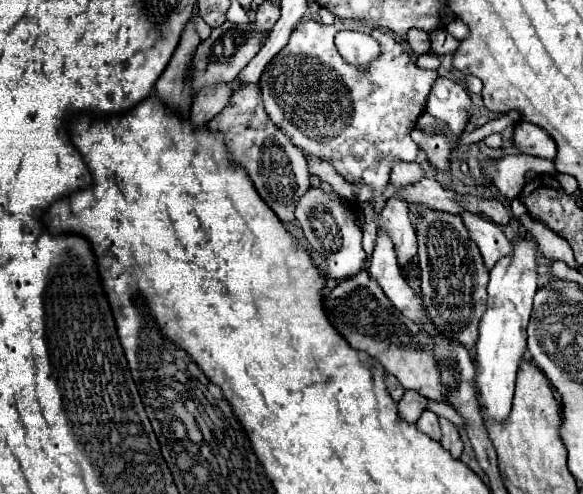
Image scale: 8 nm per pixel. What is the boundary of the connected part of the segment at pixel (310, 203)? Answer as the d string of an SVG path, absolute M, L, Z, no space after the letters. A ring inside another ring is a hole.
M317 185L309 189L309 193L305 193L295 209L295 217L299 221L299 225L303 227L303 233L309 241L309 245L321 253L325 257L327 267L325 267L325 277L327 279L347 279L353 277L361 271L361 265L365 261L365 251L361 247L361 227L357 223L355 215L349 215L347 207L343 207L343 203L329 199Z

